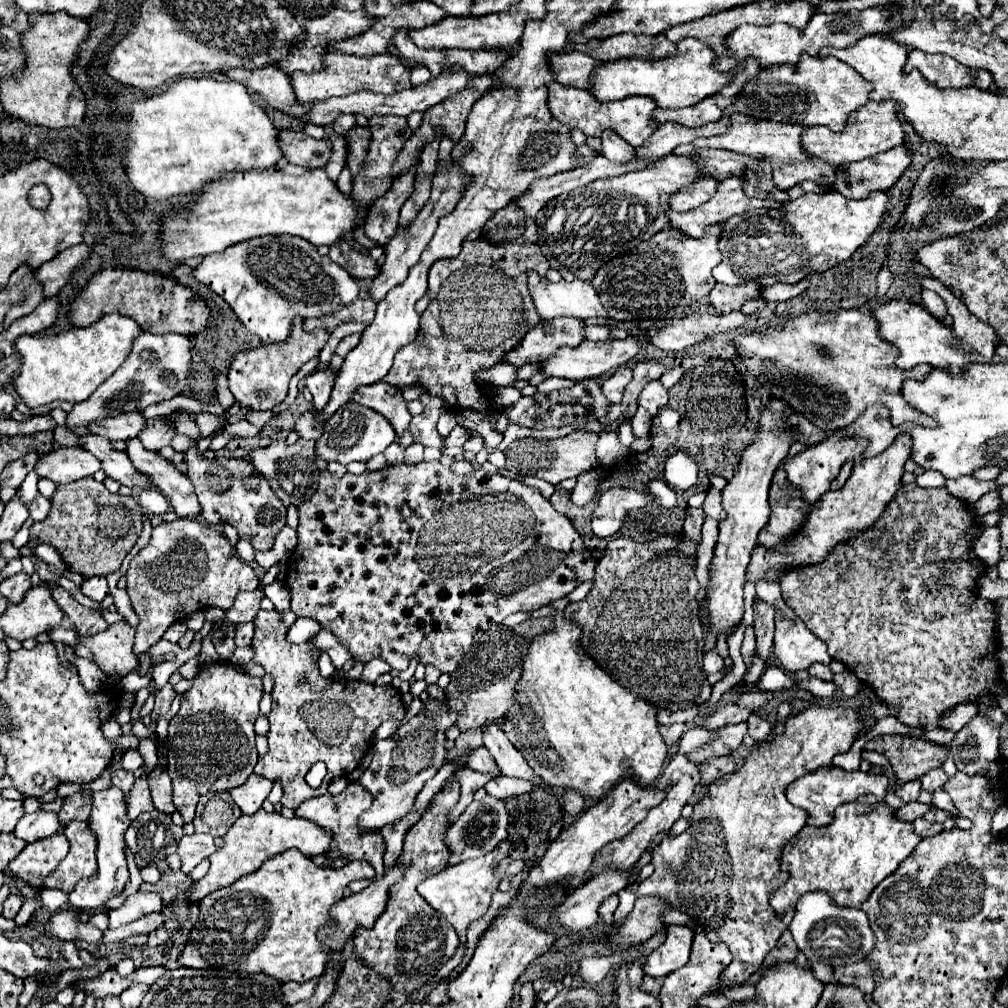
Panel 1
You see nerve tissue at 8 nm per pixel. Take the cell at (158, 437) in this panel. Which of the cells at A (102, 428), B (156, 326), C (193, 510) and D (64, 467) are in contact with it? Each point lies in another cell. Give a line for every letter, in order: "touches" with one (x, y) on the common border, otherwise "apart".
A: touches (143, 428)
B: apart
C: touches (146, 447)
D: apart

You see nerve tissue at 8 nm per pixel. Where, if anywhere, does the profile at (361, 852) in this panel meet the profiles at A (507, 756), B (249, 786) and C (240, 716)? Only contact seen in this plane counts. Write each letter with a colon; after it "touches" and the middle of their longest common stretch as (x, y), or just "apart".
A: apart
B: apart
C: apart

